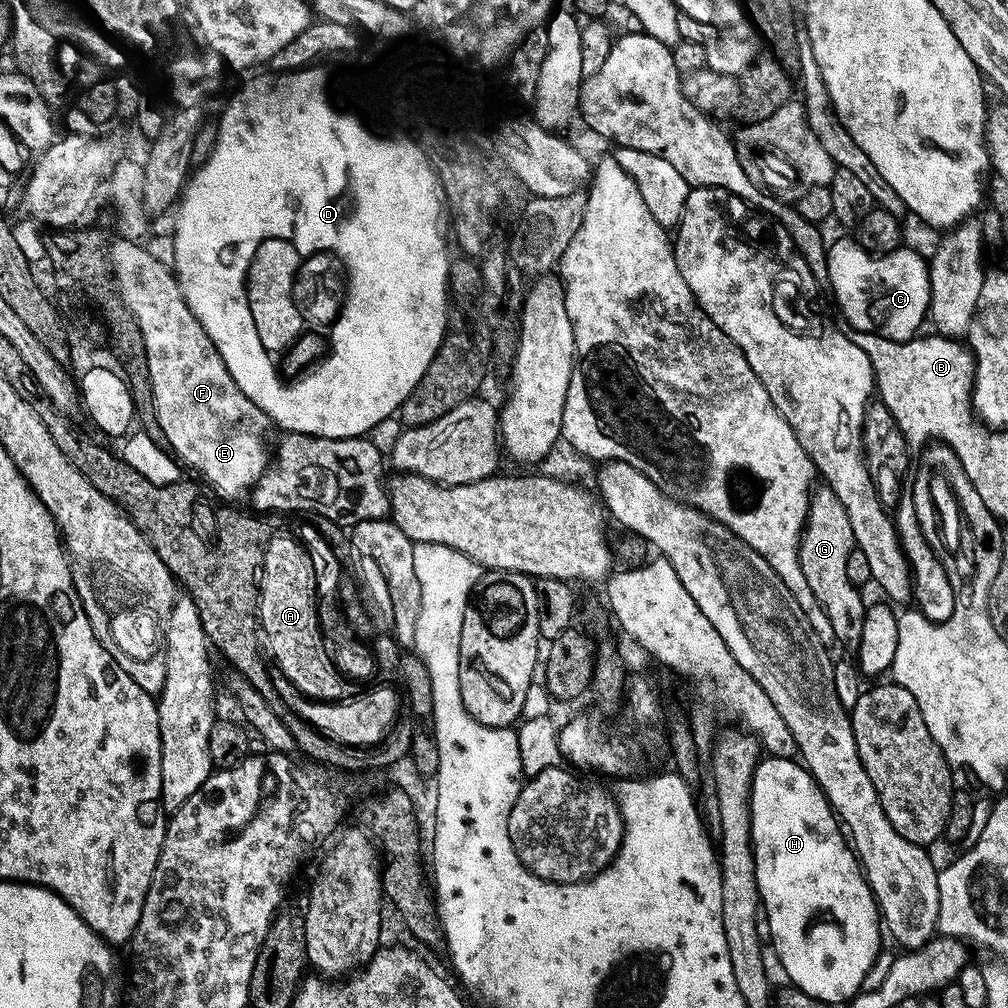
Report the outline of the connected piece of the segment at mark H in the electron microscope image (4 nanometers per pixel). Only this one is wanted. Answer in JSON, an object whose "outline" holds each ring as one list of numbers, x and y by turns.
{"outline":[[771,755,761,759,760,765,754,770,752,789,750,790,750,818,752,819,752,853,756,863,760,903,770,920,771,951,772,948,776,951,776,956,780,959,785,974,792,979,789,980,791,987,800,988,806,994,810,994,810,998,821,1000,826,1006,840,1003,840,1005,843,1005,860,991,862,980,870,971,876,956,882,951,882,945,880,945,880,932,882,936,880,910,876,906,876,899,872,897,872,888,868,884,868,879,864,876,864,869,860,867,860,861,856,859,854,848,846,839,845,829,836,813,832,811,832,805,824,797,824,791,817,786,812,773,804,767,803,763,797,762,795,759,784,759]]}

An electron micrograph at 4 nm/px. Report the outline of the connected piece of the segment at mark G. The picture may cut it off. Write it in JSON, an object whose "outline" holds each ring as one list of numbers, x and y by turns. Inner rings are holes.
{"outline":[[826,486,818,488,811,493,804,531,800,534,802,574,806,576,806,586,810,586,810,594,814,594,818,606,822,606,822,614,826,614,831,635,836,635,850,650,856,650,862,638,866,601,860,597,861,589,852,584,846,574,846,561,856,547,854,530,850,530,850,518,846,518,846,510,842,510,842,502,838,502,834,490]]}

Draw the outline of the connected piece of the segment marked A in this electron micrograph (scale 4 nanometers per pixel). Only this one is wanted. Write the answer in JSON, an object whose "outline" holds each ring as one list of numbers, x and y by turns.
{"outline":[[273,535,264,548,260,589,259,627,266,648,276,656,279,675,289,680,304,697,314,701,339,702,345,699,345,677,340,675,324,645,320,613,316,611,316,579,308,549,292,536]]}

